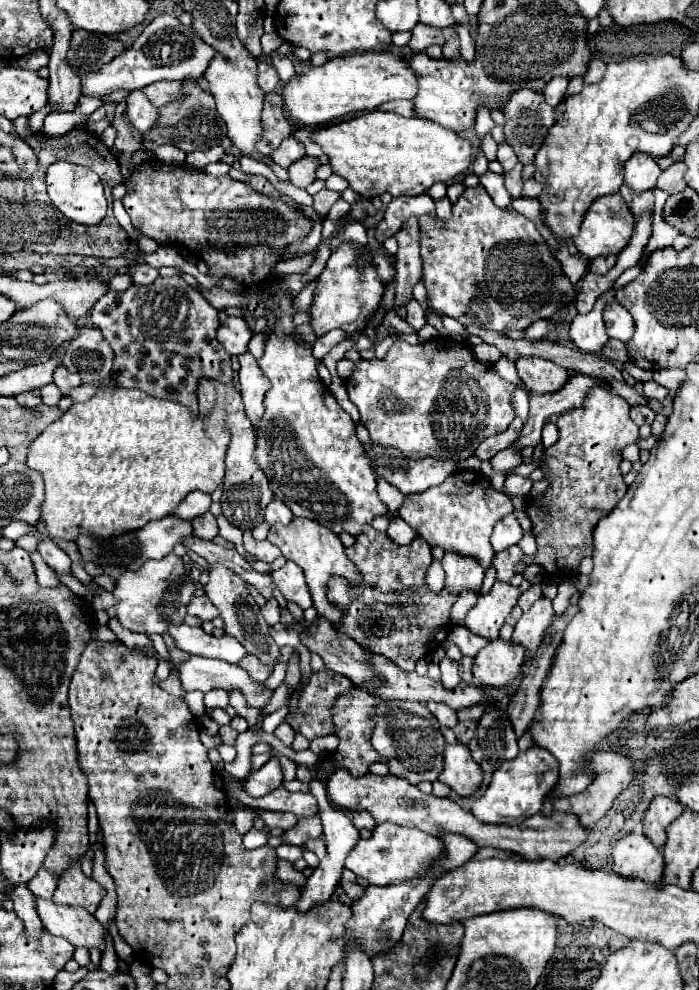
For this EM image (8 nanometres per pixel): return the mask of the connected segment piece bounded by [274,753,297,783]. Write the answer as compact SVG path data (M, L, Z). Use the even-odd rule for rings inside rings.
M274 753L274 756L276 756L279 759L282 768L284 776L283 783L295 779L297 771L296 764L279 753Z

